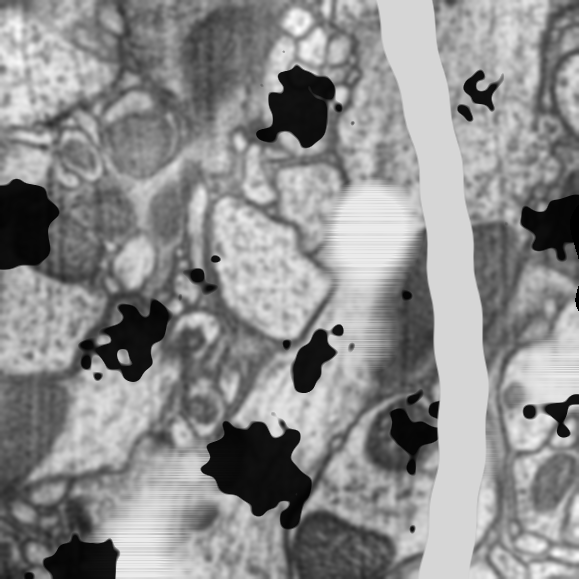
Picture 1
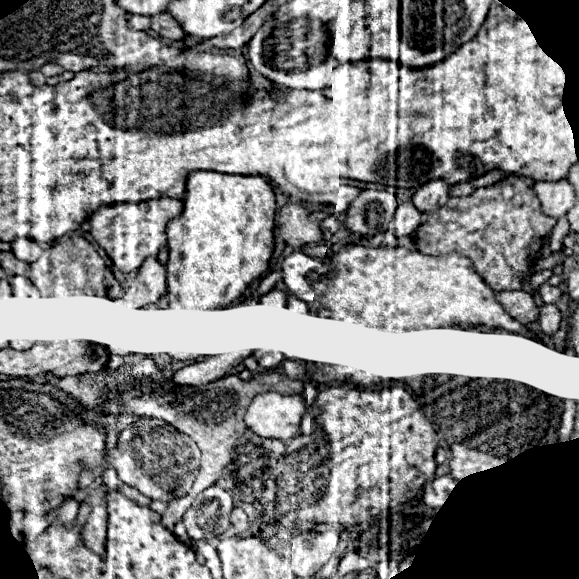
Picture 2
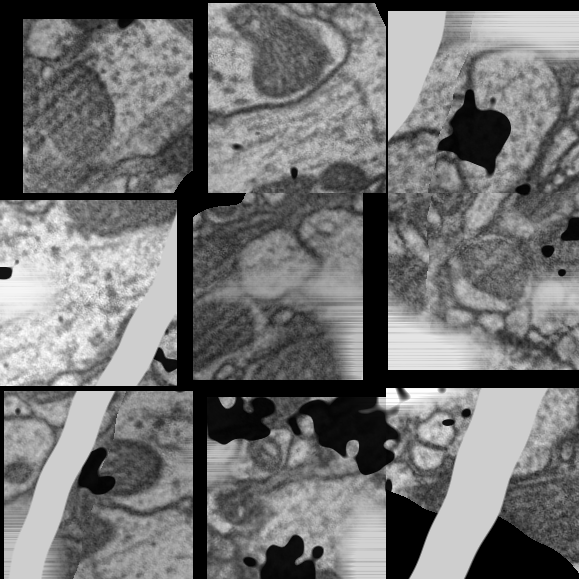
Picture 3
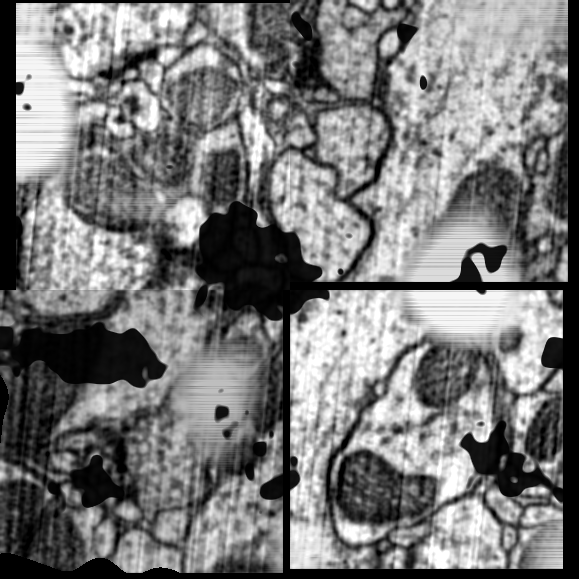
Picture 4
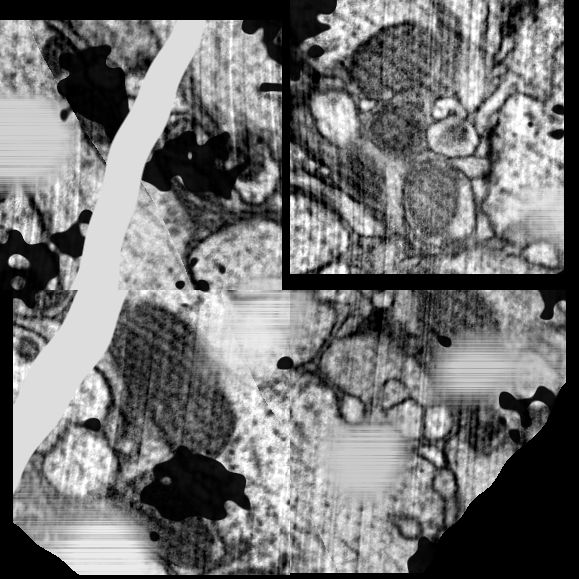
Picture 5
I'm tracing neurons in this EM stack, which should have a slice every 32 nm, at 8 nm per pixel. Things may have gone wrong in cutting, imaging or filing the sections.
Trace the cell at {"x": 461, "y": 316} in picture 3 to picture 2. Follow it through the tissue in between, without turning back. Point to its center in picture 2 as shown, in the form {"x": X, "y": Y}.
{"x": 111, "y": 479}

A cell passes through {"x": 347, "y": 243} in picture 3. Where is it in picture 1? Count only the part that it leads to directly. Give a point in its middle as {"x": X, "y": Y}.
{"x": 535, "y": 396}

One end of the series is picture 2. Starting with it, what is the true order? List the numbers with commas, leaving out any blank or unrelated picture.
2, 1, 5, 4, 3

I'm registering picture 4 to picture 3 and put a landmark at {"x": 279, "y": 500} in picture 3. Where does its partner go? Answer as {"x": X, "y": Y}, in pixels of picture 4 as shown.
{"x": 198, "y": 327}

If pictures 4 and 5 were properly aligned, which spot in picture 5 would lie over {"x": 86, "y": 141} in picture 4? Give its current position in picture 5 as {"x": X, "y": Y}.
{"x": 450, "y": 72}

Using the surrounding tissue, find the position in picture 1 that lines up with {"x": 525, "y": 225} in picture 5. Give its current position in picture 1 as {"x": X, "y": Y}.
{"x": 95, "y": 45}

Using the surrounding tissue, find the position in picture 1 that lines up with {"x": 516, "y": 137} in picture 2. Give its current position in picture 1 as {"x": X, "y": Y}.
{"x": 196, "y": 570}

